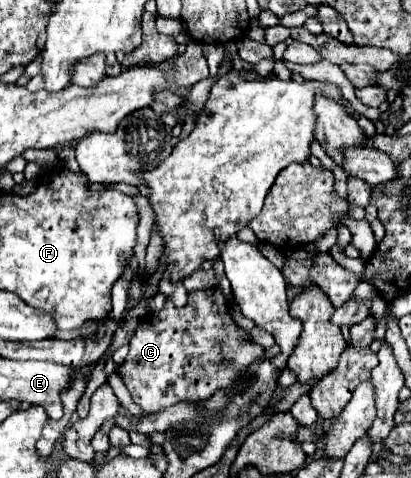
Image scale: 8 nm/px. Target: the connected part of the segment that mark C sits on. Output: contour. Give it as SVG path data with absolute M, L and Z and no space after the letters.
M216 286L190 292L190 302L184 308L176 308L170 300L166 300L164 308L152 314L152 320L142 320L134 332L134 337L129 341L128 355L117 370L134 402L144 412L149 413L174 406L176 402L196 402L210 398L218 388L232 386L234 378L238 378L240 372L252 362L260 360L262 354L264 348L252 344L246 338L246 330L238 328L232 322L226 298Z

